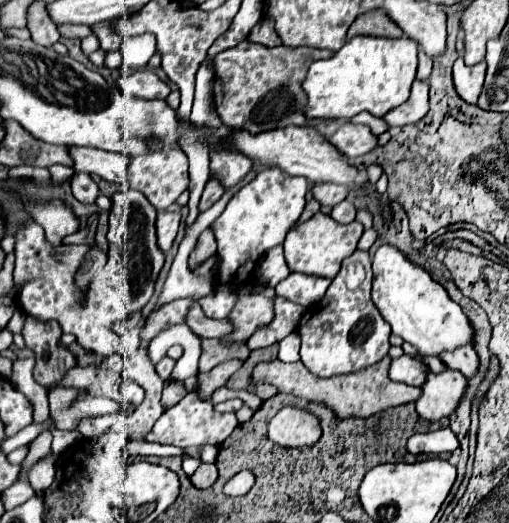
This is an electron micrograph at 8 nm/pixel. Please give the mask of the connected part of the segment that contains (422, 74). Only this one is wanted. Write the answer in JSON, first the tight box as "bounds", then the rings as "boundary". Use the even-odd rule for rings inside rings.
{"bounds":[418,49,432,81],"boundary":[[[420,49],[420,63],[418,63],[418,79],[420,81],[426,81],[430,77],[430,71],[432,71],[432,57],[428,57],[422,49]]]}

